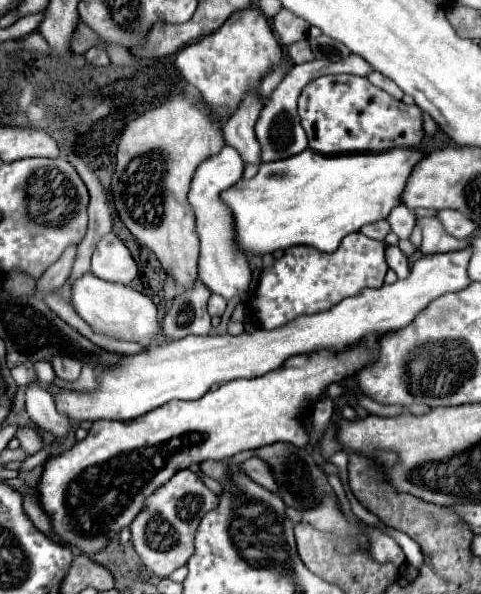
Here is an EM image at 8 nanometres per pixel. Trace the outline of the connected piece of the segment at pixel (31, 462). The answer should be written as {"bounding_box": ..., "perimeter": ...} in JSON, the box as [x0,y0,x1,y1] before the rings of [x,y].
{"bounding_box":[18,449,49,473],"perimeter":[[[42,449],[39,452],[29,456],[24,460],[22,463],[21,468],[18,470],[19,473],[21,472],[29,472],[33,470],[35,467],[42,465],[47,458],[49,457],[49,454],[46,450]]]}

